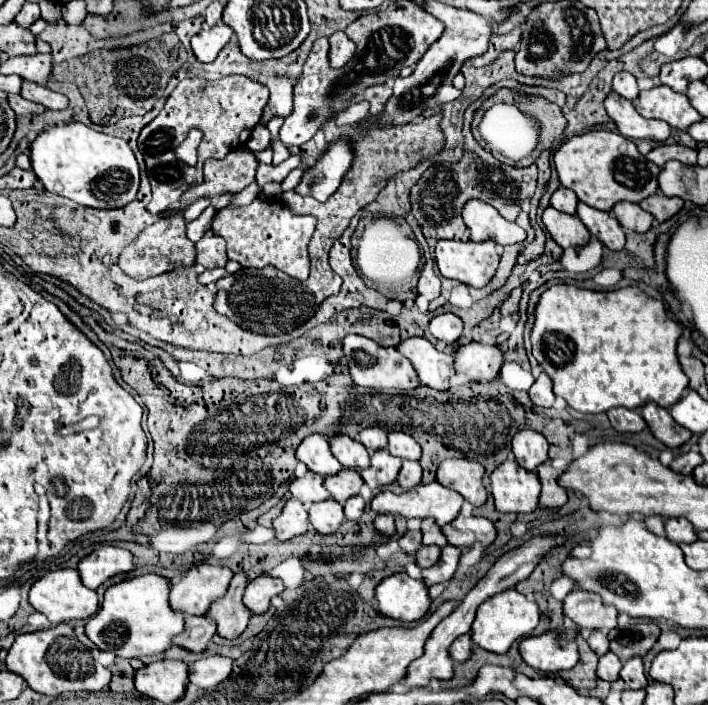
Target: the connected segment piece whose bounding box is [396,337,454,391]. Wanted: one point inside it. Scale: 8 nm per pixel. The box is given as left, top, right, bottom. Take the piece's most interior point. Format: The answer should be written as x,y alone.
434,368

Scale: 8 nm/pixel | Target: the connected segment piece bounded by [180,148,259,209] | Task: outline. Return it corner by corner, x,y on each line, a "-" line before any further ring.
243,148
232,149
224,159
208,159
204,163
204,181
188,189
180,199
180,209
198,197
212,197
220,193
236,193
255,181
258,161
254,152

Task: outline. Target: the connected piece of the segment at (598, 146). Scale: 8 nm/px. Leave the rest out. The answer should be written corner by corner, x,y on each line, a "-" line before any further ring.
594,129
570,137
554,153
554,165
564,187
572,189
580,201
602,211
610,211
612,205
618,201
640,203
658,189
660,167
644,159
642,153
636,149
634,141
612,131

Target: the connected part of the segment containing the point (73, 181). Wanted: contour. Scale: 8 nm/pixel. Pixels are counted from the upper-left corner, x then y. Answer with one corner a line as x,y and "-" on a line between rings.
80,121
54,125
30,143
32,171
46,191
68,197
84,207
118,209
128,205
138,191
140,173
134,151
120,137
98,133

